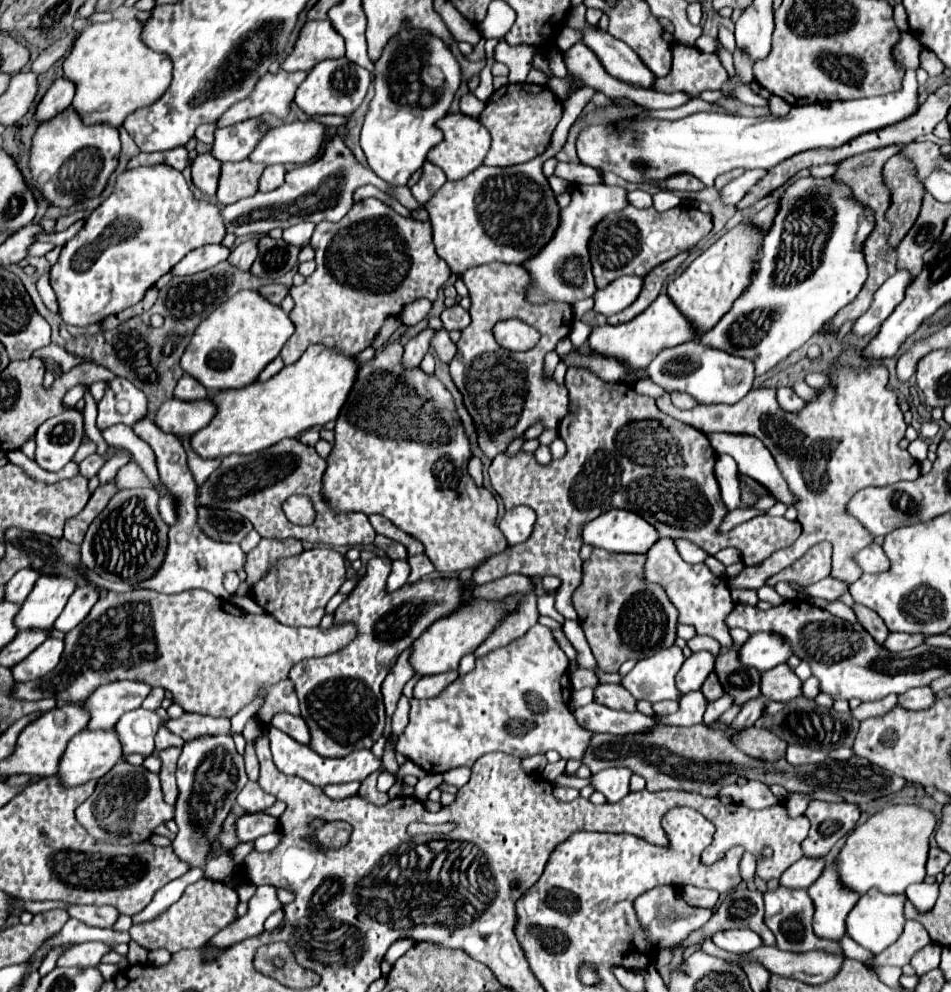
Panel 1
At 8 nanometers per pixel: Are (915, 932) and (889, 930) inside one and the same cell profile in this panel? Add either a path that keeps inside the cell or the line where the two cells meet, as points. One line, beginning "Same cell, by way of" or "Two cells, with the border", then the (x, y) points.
Two cells, with the border (874, 956), (885, 951), (889, 945), (892, 945), (899, 939), (906, 920)

